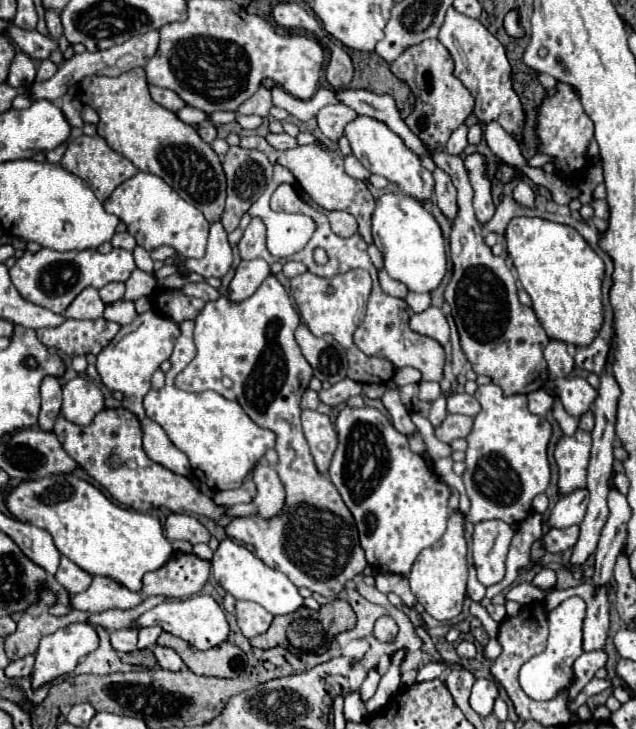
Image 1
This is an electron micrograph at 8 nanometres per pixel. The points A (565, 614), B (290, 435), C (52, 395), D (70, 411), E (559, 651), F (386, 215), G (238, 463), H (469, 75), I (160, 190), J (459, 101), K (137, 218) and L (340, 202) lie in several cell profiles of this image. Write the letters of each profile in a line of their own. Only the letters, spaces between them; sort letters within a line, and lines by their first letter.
A E
B
C
D
F
G
H
I K
J
L

